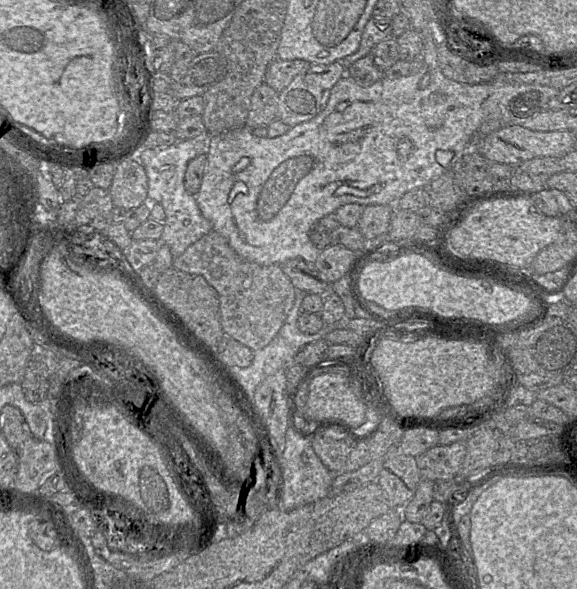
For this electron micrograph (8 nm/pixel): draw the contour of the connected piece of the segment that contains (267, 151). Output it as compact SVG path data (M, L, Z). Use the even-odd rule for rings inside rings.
M423 28L419 32L422 37L424 64L415 74L397 79L383 77L369 86L361 86L345 74L332 87L326 107L316 117L291 127L284 135L276 138L257 137L246 126L209 136L207 163L199 191L195 195L197 206L203 217L211 223L212 230L224 237L240 258L261 266L283 265L296 258L301 258L309 264L314 264L321 250L318 250L312 243L309 234L311 228L323 217L335 213L341 206L351 203L360 204L364 207L368 205L394 205L405 193L414 189L425 188L434 179L450 172L468 150L474 149L476 131L482 123L498 120L503 124L503 127L519 125L519 118L515 115L516 102L521 101L522 104L526 104L527 101L531 101L531 96L539 96L541 99L538 104L539 109L547 109L549 100L560 92L559 89L543 85L492 82L470 85L451 80L442 73L439 67L436 35L433 28ZM403 143L412 144L412 151L407 159L400 159L398 155L399 145Z

